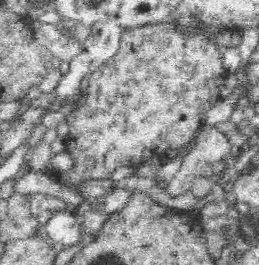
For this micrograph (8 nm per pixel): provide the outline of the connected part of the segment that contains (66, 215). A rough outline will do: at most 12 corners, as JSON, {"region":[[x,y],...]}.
{"region":[[72,210],[52,212],[38,230],[66,247],[83,236]]}

